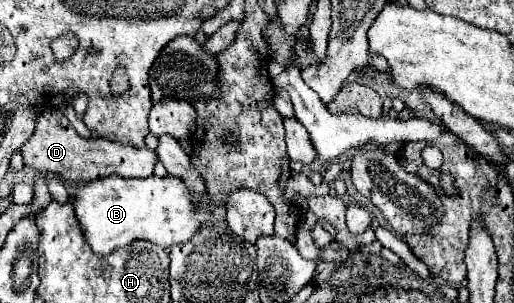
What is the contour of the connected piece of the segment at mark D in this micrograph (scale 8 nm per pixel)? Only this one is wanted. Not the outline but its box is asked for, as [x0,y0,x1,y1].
[20,110,156,182]

